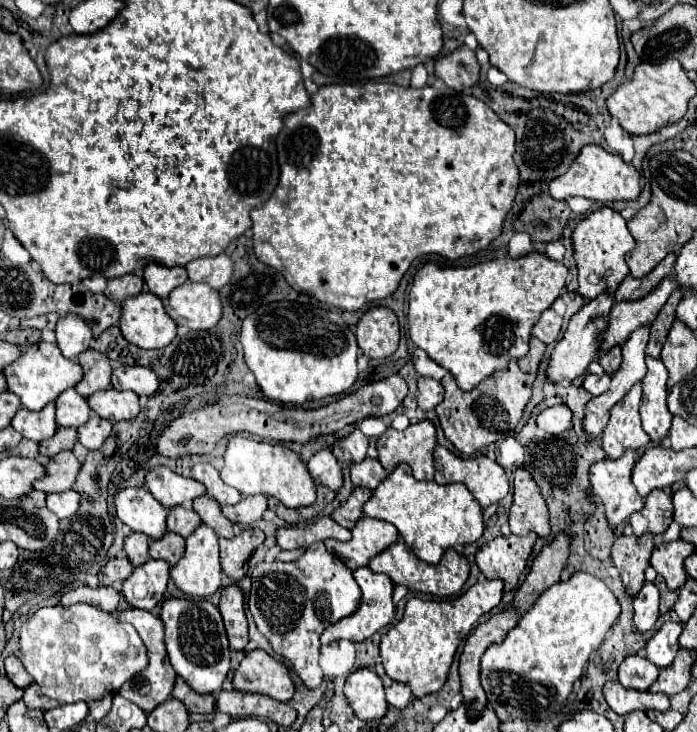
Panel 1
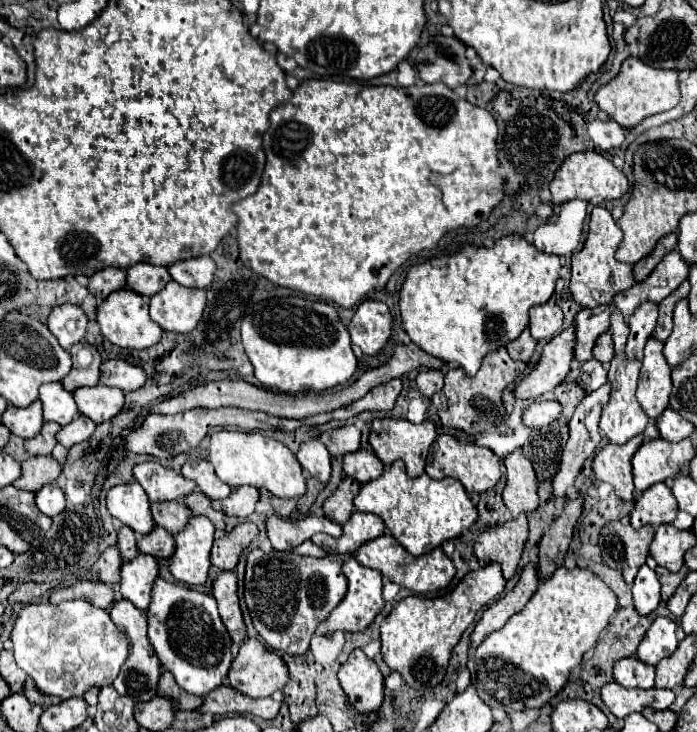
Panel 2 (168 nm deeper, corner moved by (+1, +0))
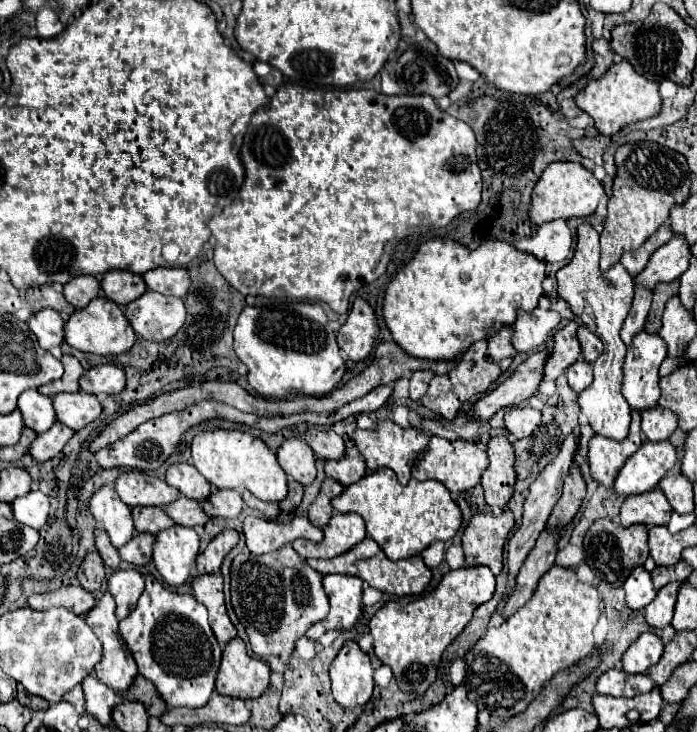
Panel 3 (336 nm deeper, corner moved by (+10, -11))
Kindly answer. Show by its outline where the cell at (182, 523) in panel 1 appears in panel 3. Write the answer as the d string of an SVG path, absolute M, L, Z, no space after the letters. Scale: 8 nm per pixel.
M133 507L133 521L139 533L153 533L153 535L173 525L173 519L169 519L169 515L159 507Z

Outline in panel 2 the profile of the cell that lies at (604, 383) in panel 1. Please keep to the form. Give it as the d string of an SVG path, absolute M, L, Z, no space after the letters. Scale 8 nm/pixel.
M590 358L590 360L584 362L582 368L580 368L578 384L580 384L586 392L594 392L594 390L598 390L602 384L606 384L606 374L608 374L606 368L604 368L598 360Z

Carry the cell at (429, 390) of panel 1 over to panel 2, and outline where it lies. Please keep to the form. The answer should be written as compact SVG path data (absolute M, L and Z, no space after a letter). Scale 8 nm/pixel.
M430 368L430 370L422 370L422 372L416 376L416 384L418 384L420 392L422 392L426 398L430 398L432 394L436 394L436 392L442 390L442 384L444 384L442 378L444 378L444 374L442 374L440 370Z

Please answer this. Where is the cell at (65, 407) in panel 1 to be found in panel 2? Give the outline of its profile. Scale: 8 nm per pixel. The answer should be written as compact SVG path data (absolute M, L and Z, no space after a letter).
M60 382L42 384L38 394L44 410L44 420L56 424L68 424L78 416L78 408L72 394L66 392Z

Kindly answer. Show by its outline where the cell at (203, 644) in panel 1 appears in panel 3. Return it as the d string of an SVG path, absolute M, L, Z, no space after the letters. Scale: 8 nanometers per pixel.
M153 575L145 577L145 589L135 609L129 613L127 619L119 623L121 635L137 661L139 673L145 679L153 681L153 685L157 687L157 691L161 693L161 697L169 707L203 707L209 701L211 693L215 691L215 677L221 663L221 647L209 627L207 609L201 603L197 603L193 595L169 591L163 583L153 579L155 579Z

